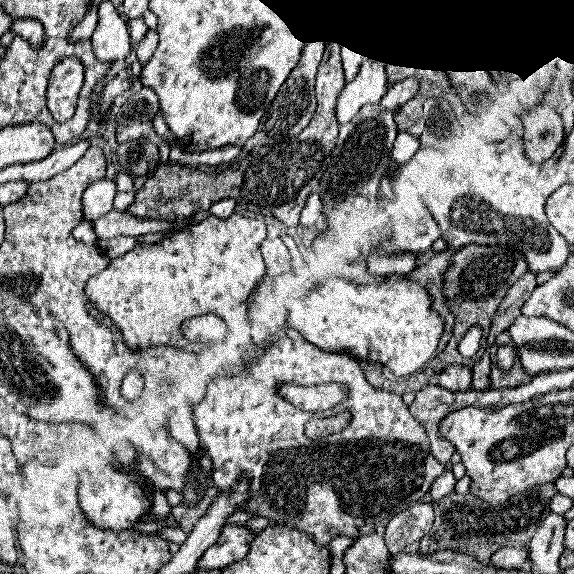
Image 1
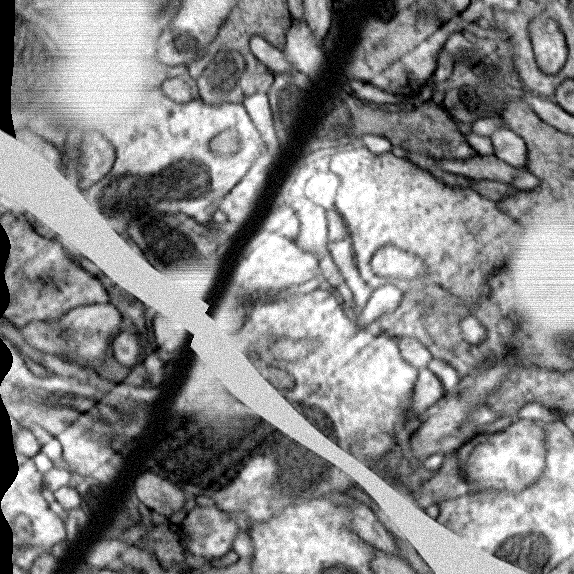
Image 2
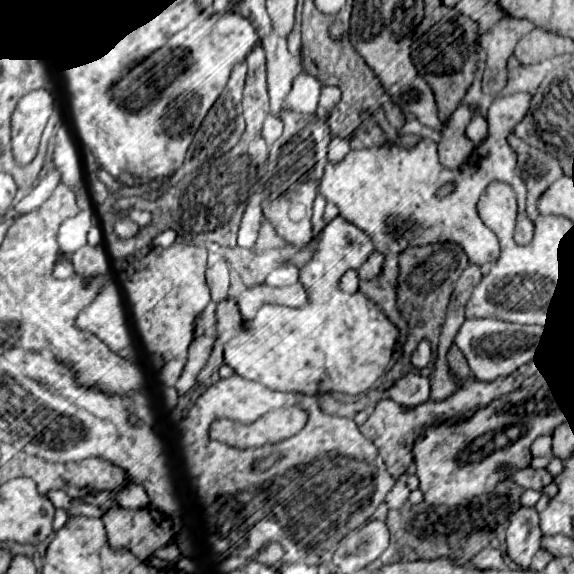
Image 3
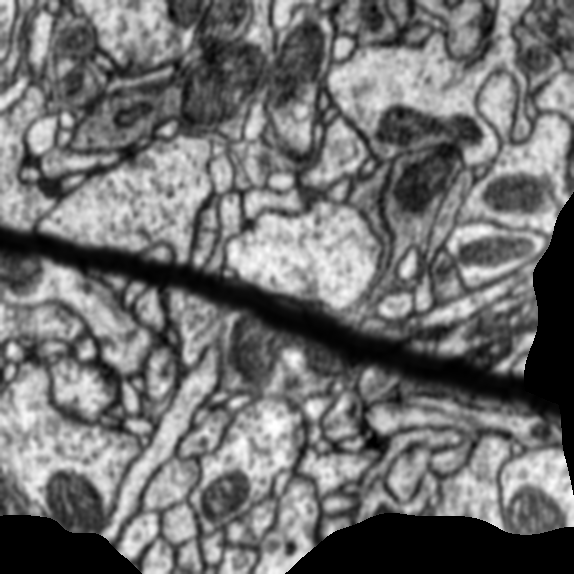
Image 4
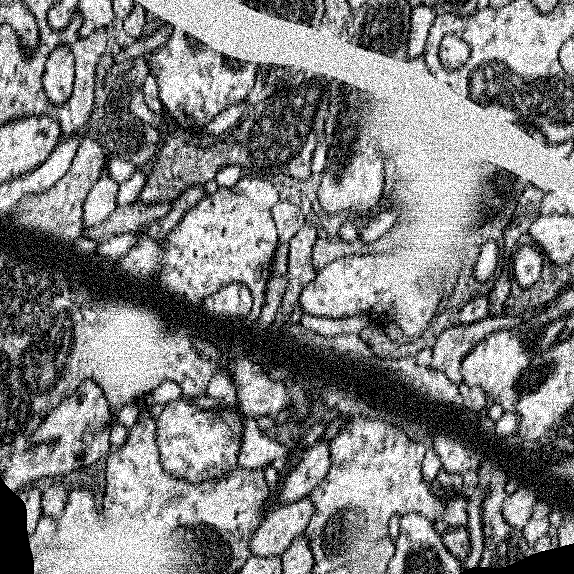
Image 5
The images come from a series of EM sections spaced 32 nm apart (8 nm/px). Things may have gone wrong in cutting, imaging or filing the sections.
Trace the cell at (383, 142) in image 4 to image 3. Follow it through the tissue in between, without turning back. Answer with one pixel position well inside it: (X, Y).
(390, 194)

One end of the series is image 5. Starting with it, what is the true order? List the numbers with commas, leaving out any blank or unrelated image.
5, 2, 1, 4, 3

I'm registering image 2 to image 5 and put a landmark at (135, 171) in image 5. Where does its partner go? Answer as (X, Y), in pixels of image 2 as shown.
(472, 128)

